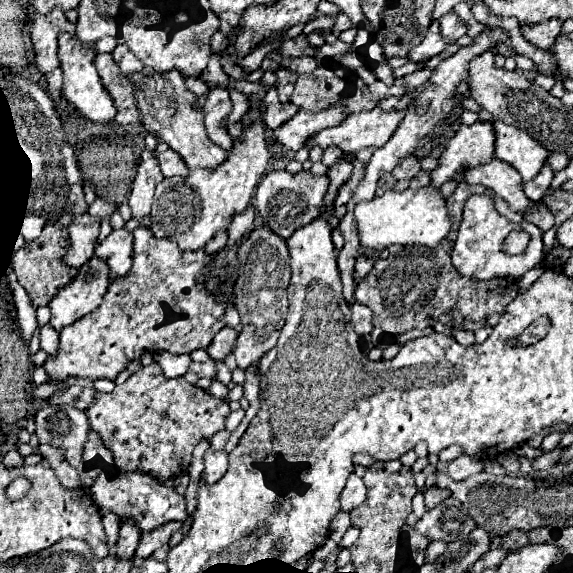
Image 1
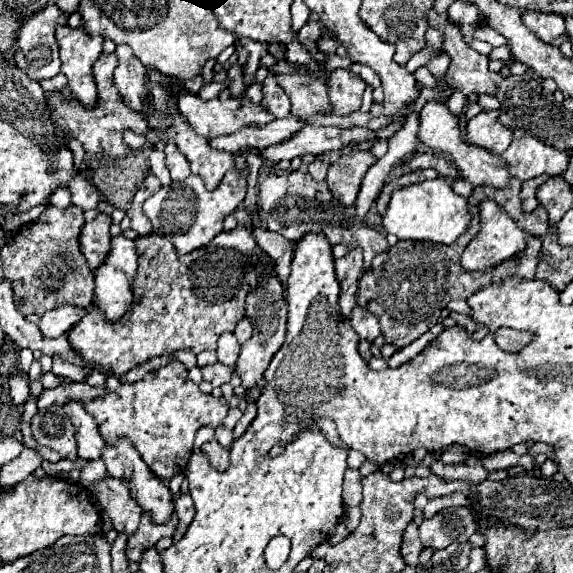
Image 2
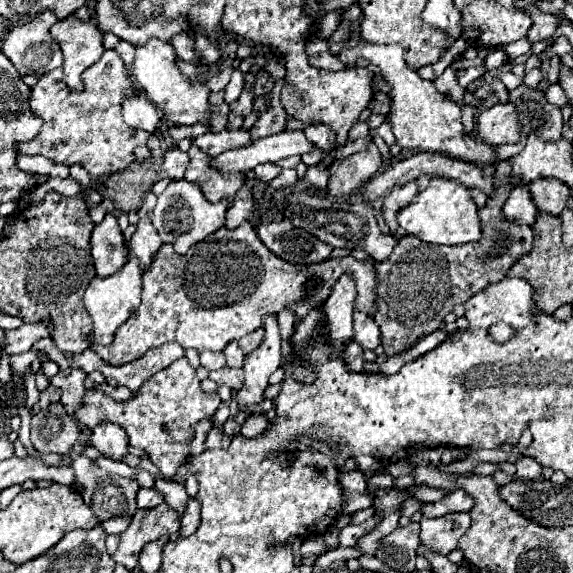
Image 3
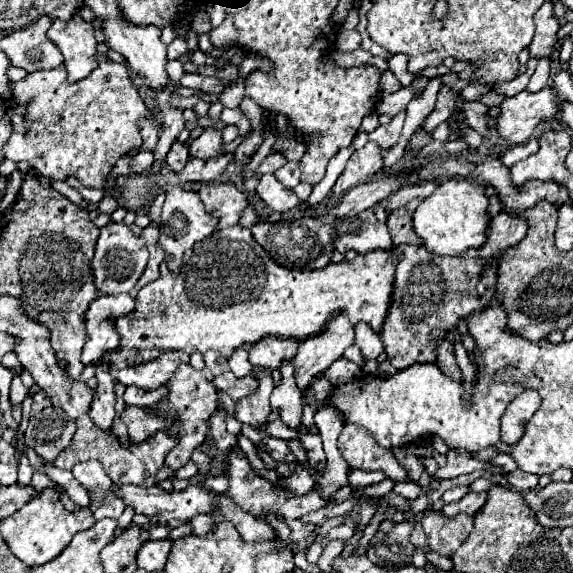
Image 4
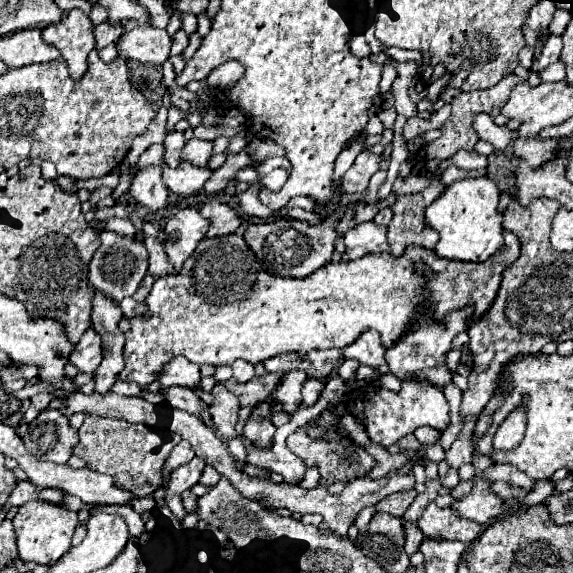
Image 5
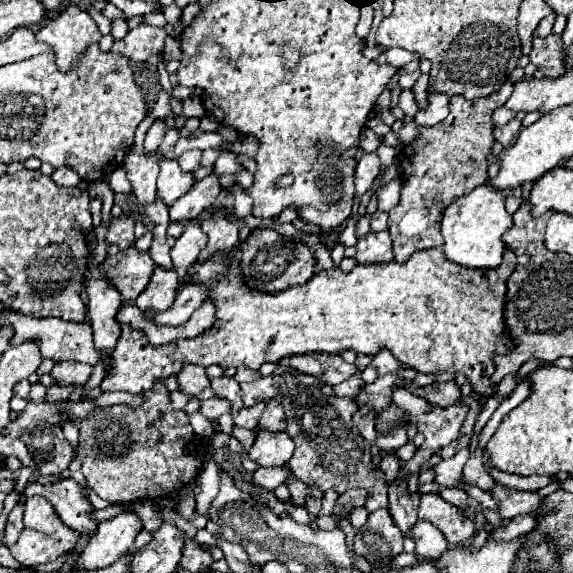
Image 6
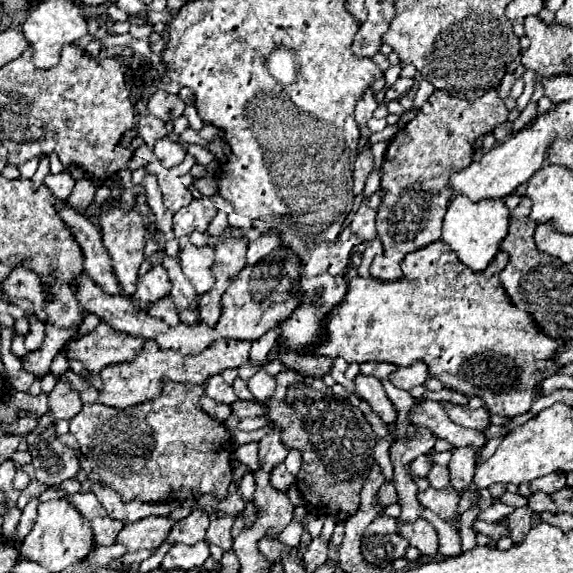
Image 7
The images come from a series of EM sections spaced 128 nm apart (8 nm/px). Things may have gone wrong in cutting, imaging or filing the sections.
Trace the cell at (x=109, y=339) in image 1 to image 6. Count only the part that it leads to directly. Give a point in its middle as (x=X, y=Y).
(x=438, y=317)

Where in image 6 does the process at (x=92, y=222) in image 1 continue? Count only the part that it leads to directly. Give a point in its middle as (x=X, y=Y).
(x=130, y=273)

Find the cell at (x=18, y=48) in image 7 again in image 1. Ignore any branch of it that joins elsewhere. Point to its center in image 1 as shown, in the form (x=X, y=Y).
(x=46, y=29)

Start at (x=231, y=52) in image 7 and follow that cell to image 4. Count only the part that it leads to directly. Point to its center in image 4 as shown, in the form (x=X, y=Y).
(x=280, y=4)

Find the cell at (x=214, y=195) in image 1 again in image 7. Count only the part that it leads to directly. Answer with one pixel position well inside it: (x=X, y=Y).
(x=196, y=263)

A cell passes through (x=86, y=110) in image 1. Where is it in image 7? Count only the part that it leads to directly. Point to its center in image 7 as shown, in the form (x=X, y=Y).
(x=56, y=21)

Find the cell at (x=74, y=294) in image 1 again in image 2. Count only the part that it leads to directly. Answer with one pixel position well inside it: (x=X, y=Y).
(x=53, y=324)

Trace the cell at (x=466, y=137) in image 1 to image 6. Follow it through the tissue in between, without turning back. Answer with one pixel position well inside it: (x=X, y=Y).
(x=539, y=95)

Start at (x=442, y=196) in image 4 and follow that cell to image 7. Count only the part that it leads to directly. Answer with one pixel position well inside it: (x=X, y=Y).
(x=473, y=231)

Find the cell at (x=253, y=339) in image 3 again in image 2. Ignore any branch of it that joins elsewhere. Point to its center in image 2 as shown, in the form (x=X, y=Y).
(x=243, y=333)

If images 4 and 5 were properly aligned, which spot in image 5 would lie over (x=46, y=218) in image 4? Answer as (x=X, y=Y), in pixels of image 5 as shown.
(x=46, y=218)

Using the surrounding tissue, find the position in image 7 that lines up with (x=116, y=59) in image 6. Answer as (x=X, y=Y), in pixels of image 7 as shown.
(x=107, y=55)

